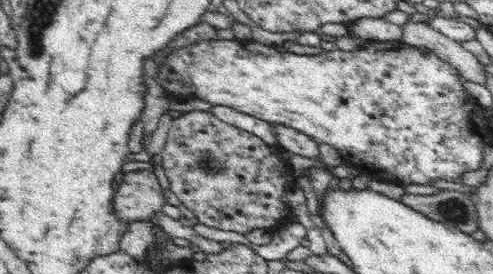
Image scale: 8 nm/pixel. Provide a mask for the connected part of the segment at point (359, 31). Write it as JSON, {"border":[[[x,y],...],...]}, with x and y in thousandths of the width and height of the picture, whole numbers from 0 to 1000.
{"border":[[[730,62],[730,69],[722,69],[722,77],[714,77],[712,84],[698,80],[696,88],[706,106],[708,128],[718,139],[771,150],[799,150],[799,142],[817,142],[815,102],[803,88],[787,80],[777,62],[771,62],[771,69]]]}

